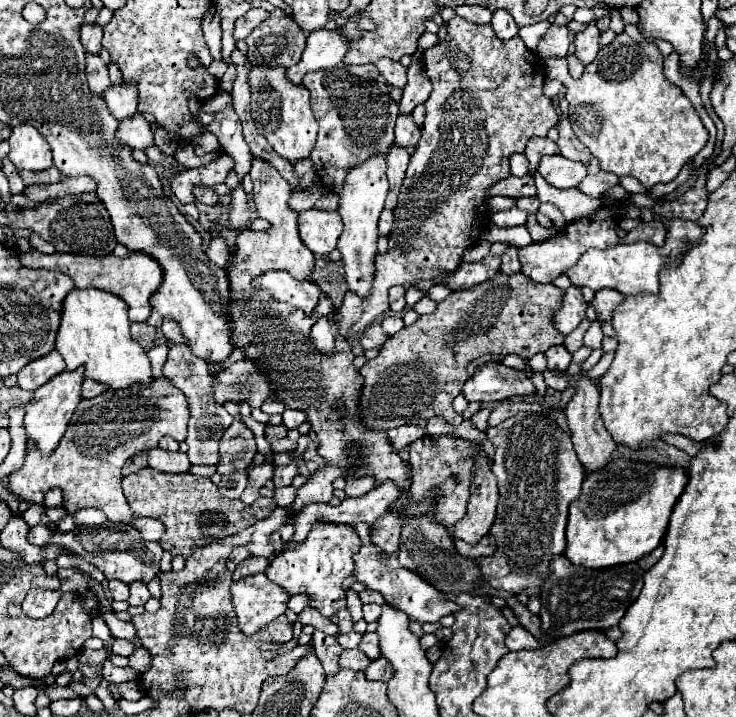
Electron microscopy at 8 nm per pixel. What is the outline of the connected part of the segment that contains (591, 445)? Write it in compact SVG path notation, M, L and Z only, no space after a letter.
M586 373L580 375L578 385L576 385L576 393L572 395L568 405L564 407L564 413L568 417L568 429L572 433L572 443L574 443L576 455L578 455L580 463L584 465L586 473L594 473L596 469L604 469L610 463L612 453L616 451L616 443L612 445L612 437L602 425L602 417L598 411L598 385Z

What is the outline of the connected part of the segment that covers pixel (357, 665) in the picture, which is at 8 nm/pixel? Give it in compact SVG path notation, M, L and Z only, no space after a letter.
M350 649L350 651L342 651L340 655L340 665L346 667L346 669L352 669L352 671L364 671L368 667L370 659L360 653L360 649Z

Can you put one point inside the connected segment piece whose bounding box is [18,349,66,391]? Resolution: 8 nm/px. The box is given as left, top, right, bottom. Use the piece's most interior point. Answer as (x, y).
(40, 370)

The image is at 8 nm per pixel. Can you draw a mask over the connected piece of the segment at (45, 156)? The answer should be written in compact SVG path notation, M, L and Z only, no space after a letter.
M16 125L10 133L10 161L18 169L44 171L52 167L52 151L34 125Z

